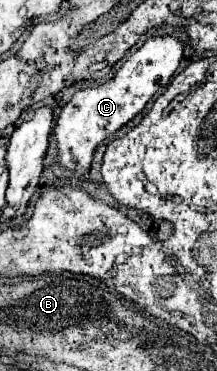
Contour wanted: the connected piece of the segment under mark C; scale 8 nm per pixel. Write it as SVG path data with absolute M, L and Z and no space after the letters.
M150 36L118 70L116 74L100 84L88 86L72 96L72 100L62 108L56 120L56 142L58 142L58 162L78 174L84 174L90 168L92 154L100 142L114 134L120 126L130 122L146 102L164 88L178 64L182 60L184 44L174 36Z

